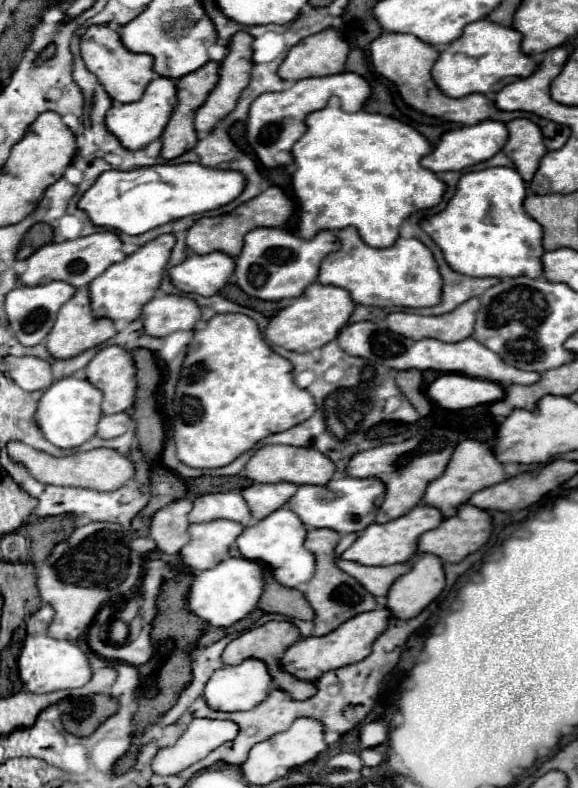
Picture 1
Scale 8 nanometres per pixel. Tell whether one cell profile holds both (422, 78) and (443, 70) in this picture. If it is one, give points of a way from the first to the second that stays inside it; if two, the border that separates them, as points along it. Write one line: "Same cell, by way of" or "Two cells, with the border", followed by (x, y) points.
Two cells, with the border (440, 48), (440, 57), (432, 68), (432, 78), (444, 94), (452, 98), (463, 98), (470, 94), (480, 93), (494, 98)

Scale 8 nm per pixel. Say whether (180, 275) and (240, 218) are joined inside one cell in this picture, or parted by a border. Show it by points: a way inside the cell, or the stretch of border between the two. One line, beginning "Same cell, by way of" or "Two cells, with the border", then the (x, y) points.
Two cells, with the border (191, 253), (204, 255), (218, 251), (221, 253), (229, 254), (230, 256), (232, 256), (232, 258), (235, 259)

